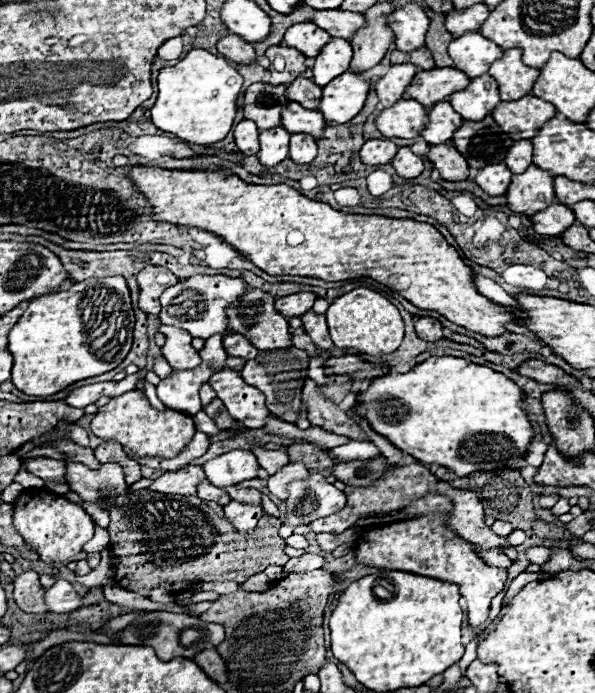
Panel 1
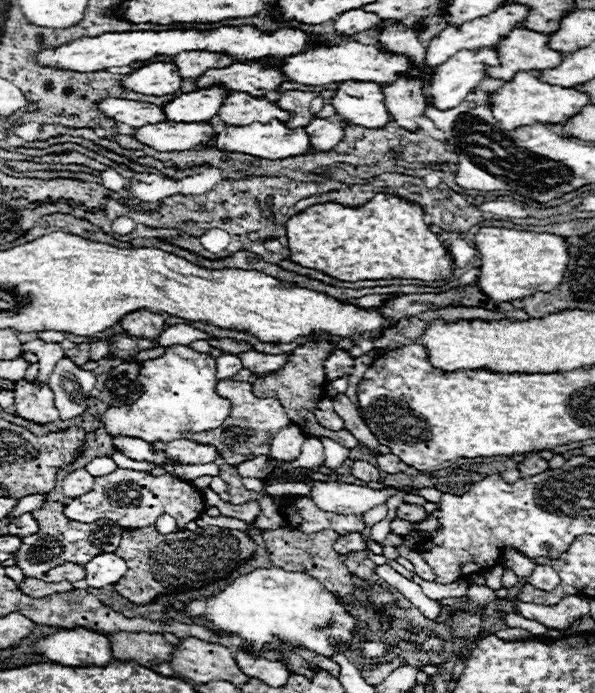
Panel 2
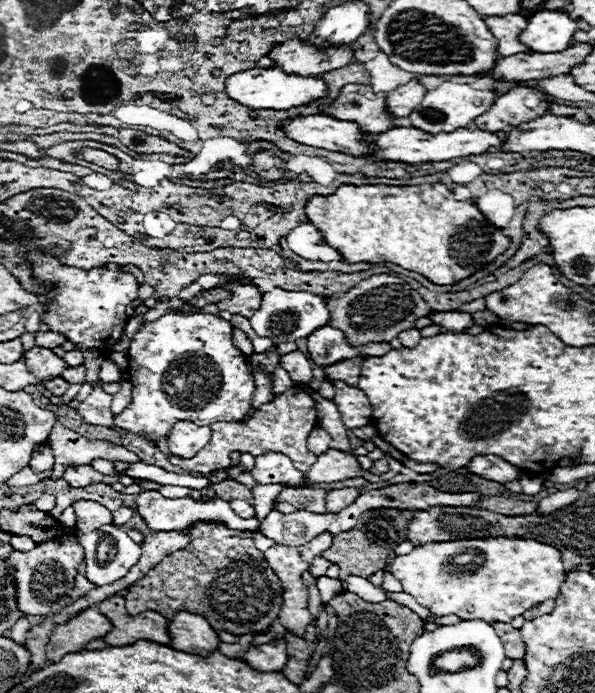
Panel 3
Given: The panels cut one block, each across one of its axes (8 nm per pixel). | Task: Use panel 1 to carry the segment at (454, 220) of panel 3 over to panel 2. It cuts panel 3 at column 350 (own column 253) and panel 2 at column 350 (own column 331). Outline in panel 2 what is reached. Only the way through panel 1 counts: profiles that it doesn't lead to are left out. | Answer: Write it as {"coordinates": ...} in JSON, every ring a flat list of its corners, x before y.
{"coordinates":[[376,194,370,202,350,208,336,202,314,204,304,212,294,214,286,222,288,250,292,262,320,270,326,276,338,278,342,282,356,280,386,280,386,278,416,278,416,280,444,280,452,276,452,254,442,246,438,234,430,230,424,222,424,210,420,204,408,202,396,194]]}

